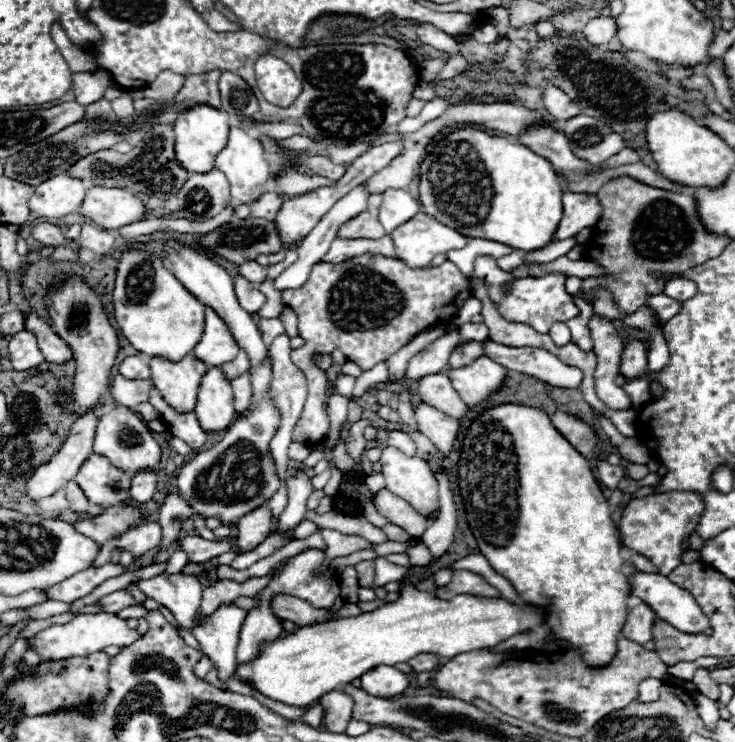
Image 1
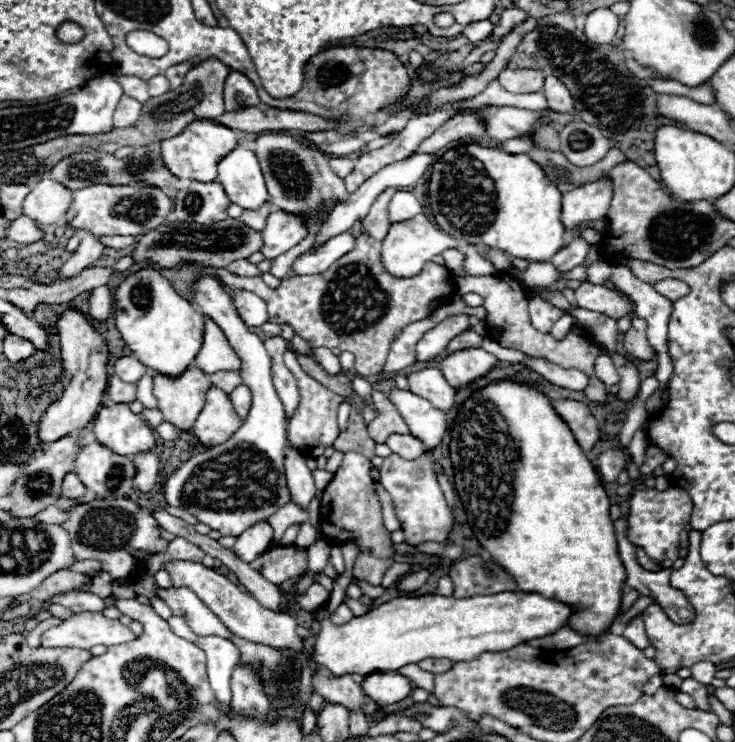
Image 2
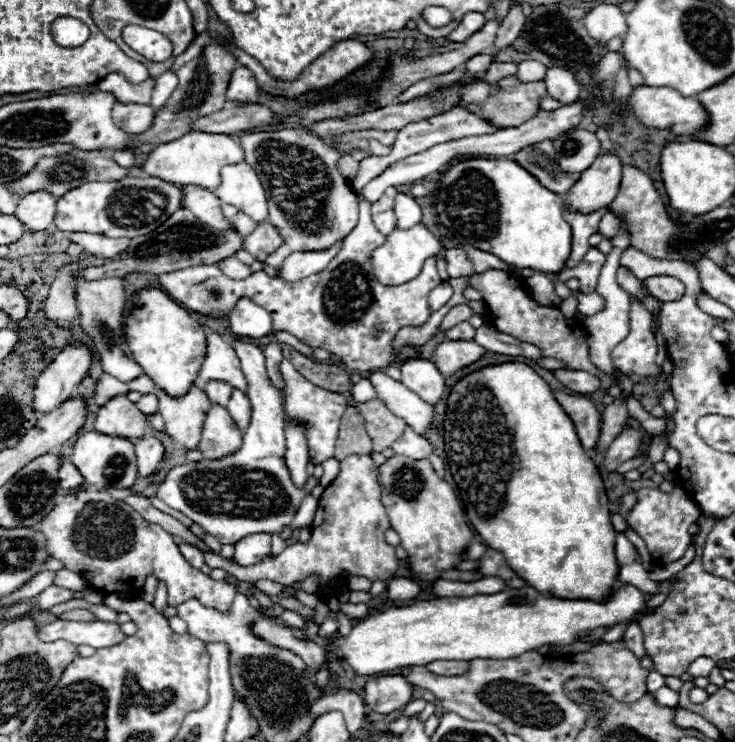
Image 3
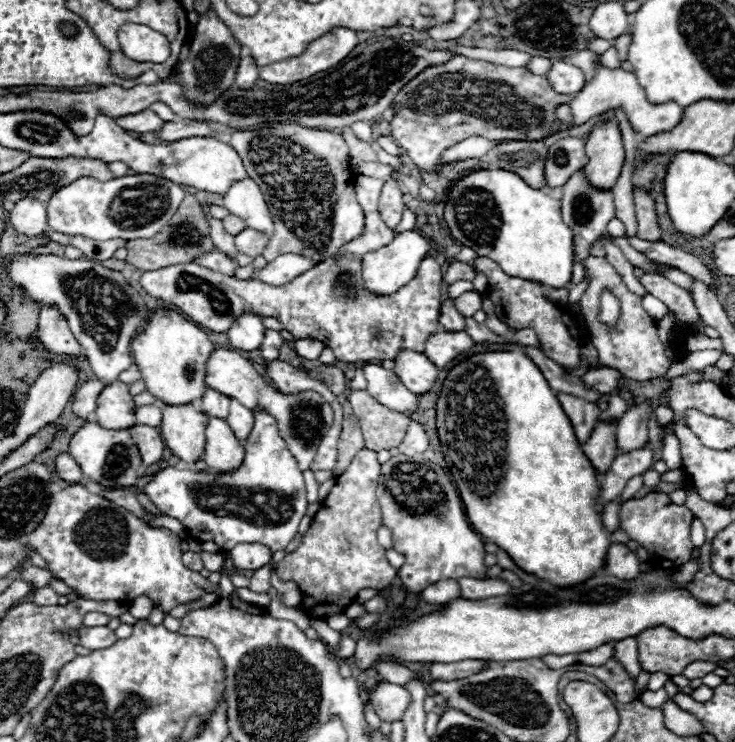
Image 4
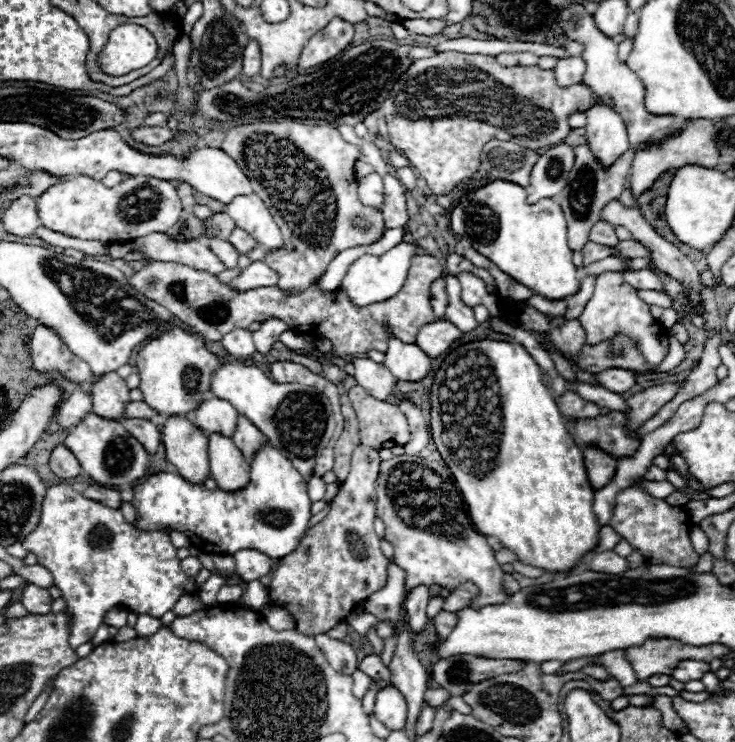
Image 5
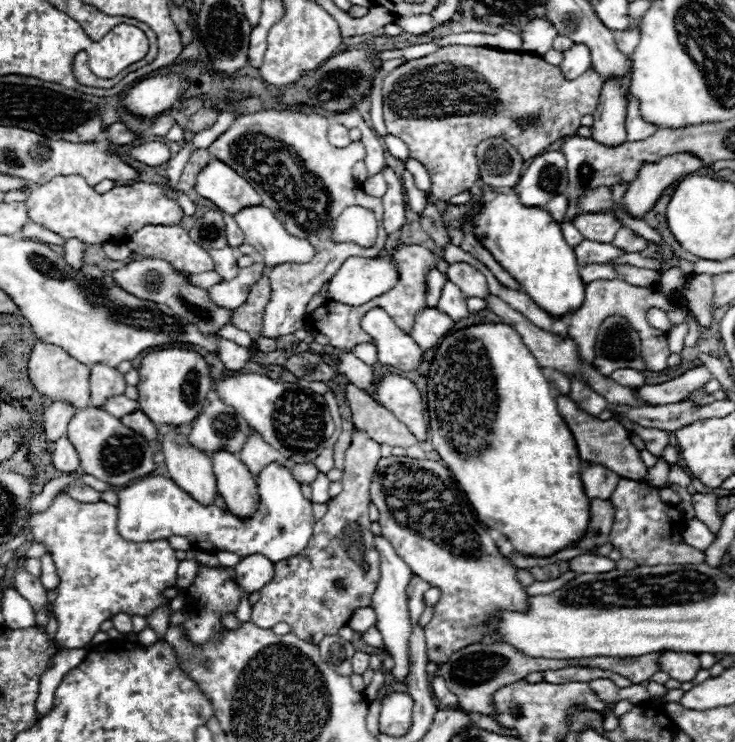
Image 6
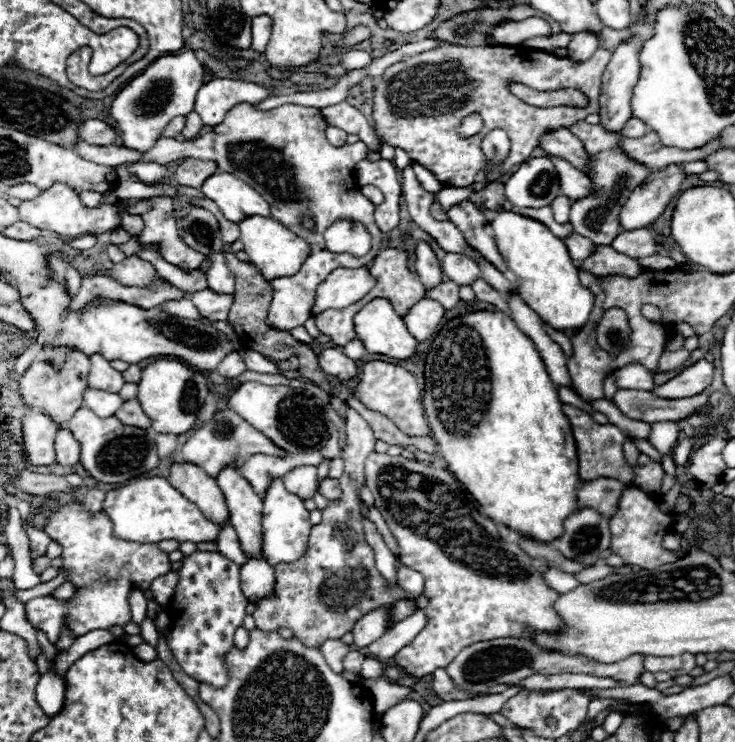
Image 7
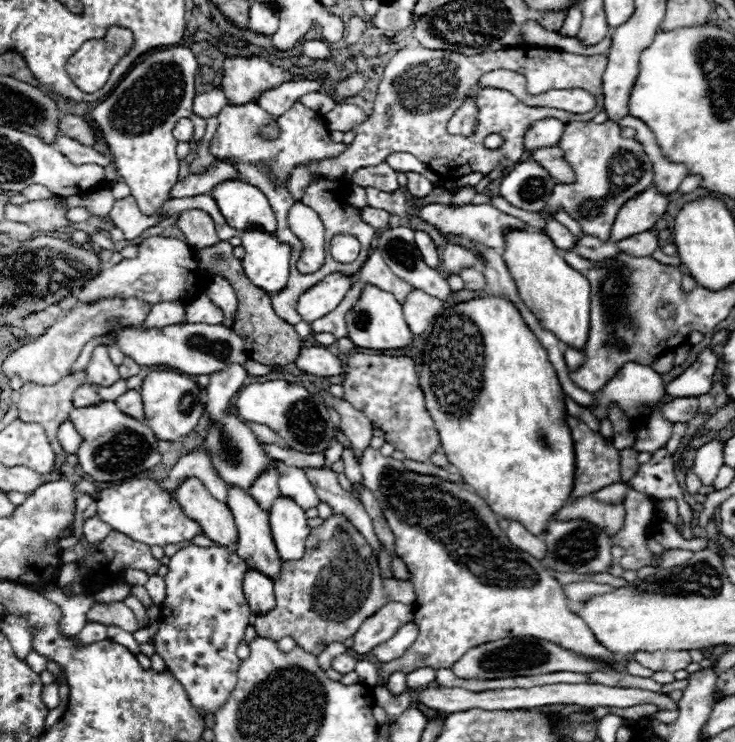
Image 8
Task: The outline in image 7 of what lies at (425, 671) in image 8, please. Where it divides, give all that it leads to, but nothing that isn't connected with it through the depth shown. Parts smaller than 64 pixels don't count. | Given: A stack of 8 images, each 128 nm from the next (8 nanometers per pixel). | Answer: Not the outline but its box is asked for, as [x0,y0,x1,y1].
[362,678,413,714]

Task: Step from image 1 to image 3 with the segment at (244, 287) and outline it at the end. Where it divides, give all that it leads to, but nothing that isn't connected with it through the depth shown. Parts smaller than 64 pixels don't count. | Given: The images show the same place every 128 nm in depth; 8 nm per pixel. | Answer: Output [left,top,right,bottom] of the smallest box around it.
[228,298,272,338]

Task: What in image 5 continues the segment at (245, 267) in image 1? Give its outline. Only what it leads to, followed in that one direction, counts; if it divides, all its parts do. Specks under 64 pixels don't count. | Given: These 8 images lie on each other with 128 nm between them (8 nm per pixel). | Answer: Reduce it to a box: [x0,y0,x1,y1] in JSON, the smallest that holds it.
[132,232,226,274]

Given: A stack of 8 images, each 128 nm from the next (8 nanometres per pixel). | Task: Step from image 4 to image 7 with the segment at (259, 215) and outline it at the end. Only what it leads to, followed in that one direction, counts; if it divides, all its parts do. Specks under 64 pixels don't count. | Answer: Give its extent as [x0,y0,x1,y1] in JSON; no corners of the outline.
[238,216,312,280]

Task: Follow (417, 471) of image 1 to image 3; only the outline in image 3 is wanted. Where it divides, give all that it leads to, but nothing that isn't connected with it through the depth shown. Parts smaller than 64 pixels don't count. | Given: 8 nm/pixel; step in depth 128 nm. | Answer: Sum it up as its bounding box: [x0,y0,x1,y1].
[378,456,472,582]

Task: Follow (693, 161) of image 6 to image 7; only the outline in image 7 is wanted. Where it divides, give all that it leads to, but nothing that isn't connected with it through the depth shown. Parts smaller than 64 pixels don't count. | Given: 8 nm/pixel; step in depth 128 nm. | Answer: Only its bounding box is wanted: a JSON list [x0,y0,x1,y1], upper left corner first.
[620,164,686,230]

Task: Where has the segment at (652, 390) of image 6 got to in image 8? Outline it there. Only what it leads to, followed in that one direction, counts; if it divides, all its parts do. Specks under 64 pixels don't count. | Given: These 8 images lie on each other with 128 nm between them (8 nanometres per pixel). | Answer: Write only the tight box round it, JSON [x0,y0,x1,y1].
[666,348,718,398]

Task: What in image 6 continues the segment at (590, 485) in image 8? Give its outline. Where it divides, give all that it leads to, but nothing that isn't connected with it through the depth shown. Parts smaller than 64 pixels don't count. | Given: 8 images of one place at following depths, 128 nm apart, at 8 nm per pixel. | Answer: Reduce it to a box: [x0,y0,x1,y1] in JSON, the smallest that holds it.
[556,394,648,480]

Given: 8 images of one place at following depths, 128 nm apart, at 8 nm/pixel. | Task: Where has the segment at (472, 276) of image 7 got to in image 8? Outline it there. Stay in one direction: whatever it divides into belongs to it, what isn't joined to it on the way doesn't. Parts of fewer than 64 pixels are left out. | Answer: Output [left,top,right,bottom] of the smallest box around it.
[442,244,478,274]

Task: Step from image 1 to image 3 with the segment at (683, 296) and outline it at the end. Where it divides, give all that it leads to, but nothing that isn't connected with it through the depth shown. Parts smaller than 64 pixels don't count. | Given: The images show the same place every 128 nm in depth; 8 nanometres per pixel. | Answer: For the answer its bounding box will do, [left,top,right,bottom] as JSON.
[644,276,684,302]

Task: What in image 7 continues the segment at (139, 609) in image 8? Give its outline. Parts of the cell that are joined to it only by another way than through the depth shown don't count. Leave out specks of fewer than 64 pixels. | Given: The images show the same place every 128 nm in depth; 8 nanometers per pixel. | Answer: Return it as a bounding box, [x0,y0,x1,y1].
[142,618,158,648]

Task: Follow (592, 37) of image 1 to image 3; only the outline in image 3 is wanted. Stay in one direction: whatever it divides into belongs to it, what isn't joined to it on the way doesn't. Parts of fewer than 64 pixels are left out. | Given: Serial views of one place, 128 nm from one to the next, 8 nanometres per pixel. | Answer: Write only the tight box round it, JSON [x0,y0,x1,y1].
[584,4,626,42]

